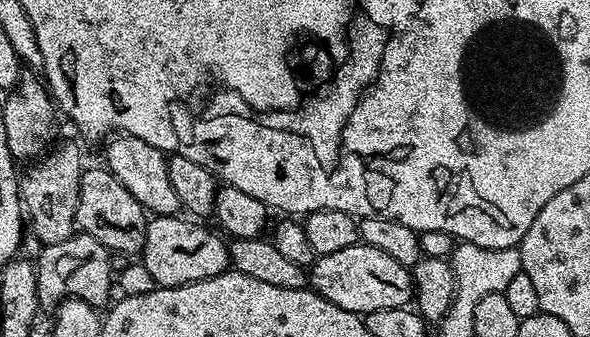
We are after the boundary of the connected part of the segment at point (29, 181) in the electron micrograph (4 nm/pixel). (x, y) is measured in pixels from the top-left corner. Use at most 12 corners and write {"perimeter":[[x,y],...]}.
{"perimeter":[[59,141],[18,180],[35,236],[56,245],[76,230],[84,171]]}

